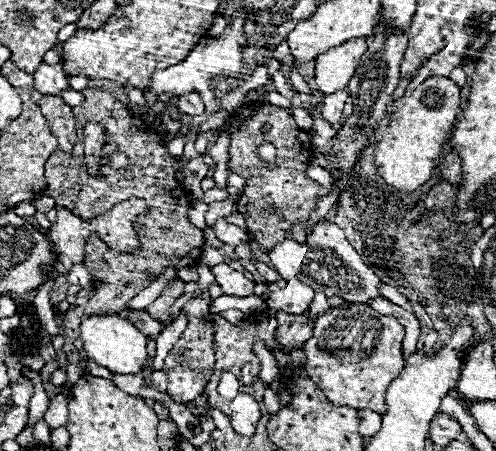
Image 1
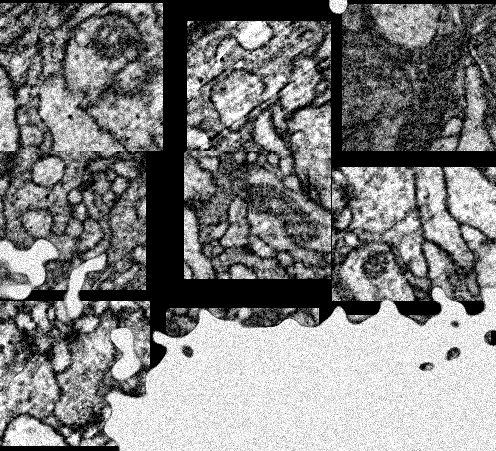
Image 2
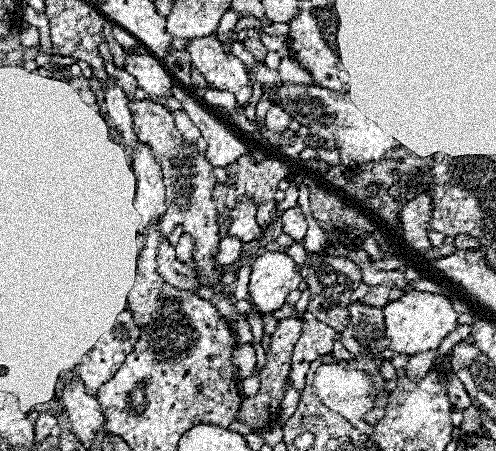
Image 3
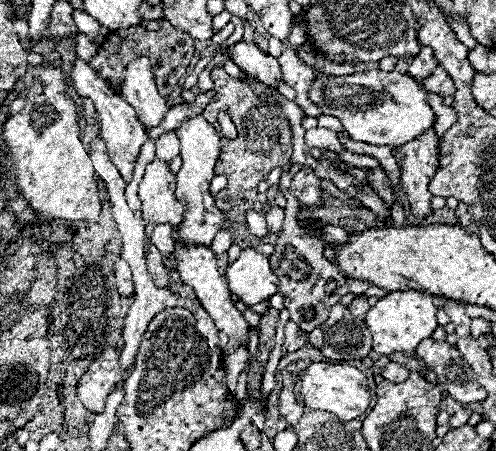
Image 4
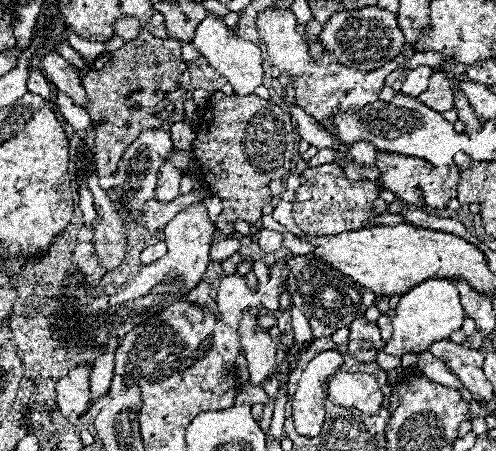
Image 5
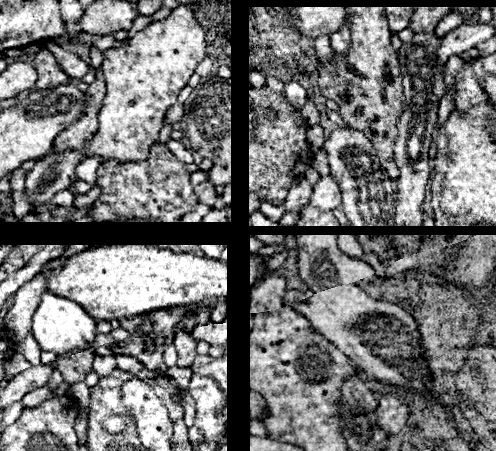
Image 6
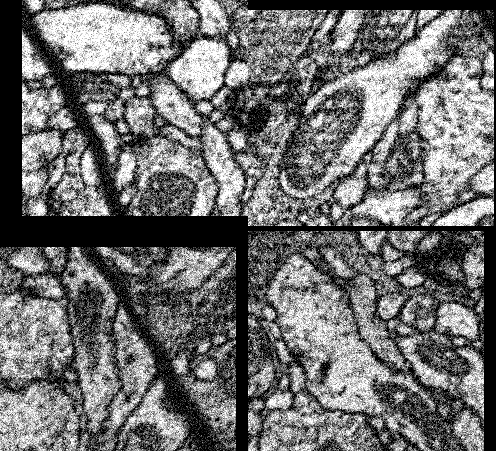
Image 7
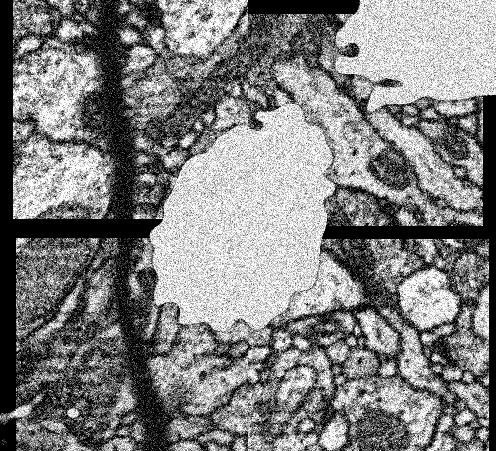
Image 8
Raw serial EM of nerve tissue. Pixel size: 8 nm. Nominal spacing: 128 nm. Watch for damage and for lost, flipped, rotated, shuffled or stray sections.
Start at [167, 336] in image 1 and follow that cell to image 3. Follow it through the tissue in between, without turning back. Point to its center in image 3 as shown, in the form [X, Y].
[287, 311]

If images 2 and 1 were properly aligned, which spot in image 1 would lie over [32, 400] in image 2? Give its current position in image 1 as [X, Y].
[285, 431]

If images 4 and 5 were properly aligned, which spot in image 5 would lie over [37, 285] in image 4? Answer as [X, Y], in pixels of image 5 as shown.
[17, 281]

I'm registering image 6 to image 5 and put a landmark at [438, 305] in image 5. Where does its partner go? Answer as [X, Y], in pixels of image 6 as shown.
[62, 329]

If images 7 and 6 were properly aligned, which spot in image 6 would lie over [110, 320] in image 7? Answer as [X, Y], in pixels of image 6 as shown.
[402, 82]

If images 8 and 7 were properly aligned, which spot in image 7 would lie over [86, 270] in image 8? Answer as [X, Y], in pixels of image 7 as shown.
[314, 37]

